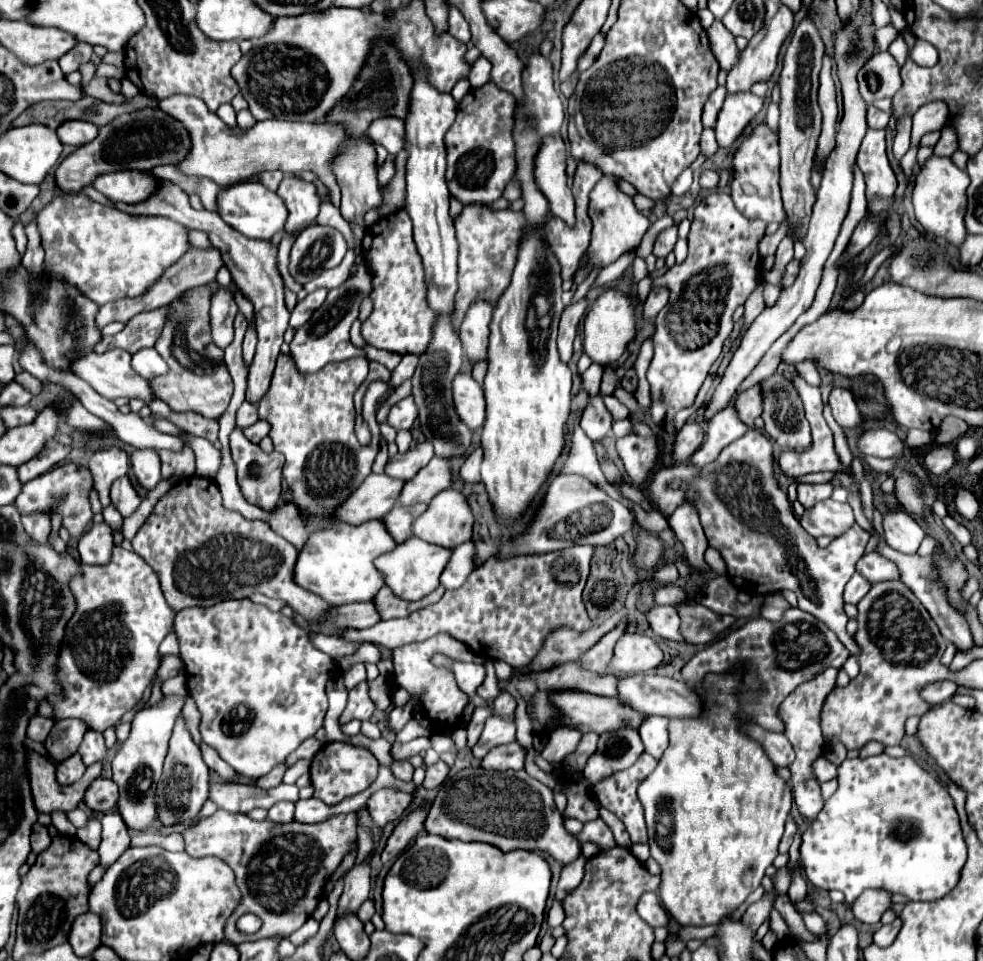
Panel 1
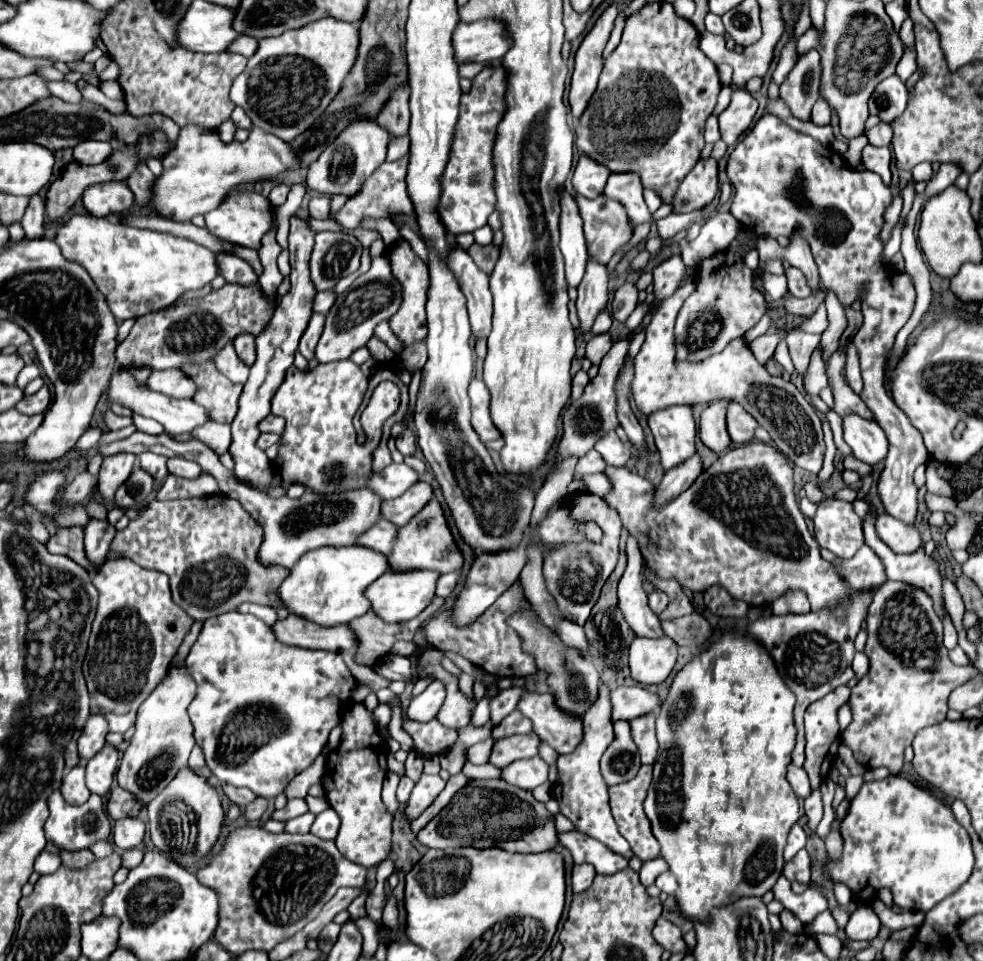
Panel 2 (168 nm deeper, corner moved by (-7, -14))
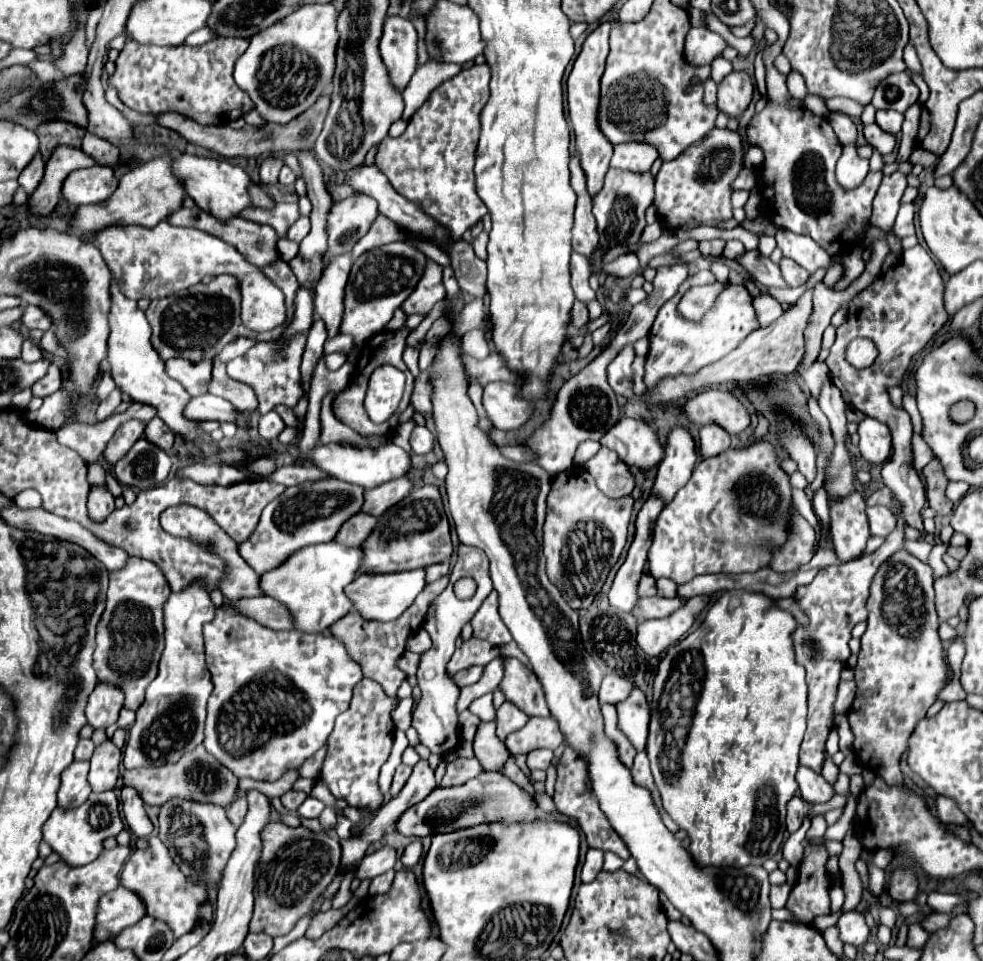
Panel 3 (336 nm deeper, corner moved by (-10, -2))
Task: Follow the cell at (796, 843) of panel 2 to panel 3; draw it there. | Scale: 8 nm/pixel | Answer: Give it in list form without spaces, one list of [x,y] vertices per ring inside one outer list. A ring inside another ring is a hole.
[[[795,795],[787,803],[787,829],[789,829],[789,833],[793,833],[801,827],[801,821],[805,815],[807,815],[807,803]]]

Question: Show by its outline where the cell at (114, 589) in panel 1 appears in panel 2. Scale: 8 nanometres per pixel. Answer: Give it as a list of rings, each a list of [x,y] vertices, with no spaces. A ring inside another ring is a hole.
[[[130,559],[106,561],[92,579],[100,593],[86,653],[90,713],[104,715],[110,731],[130,727],[144,699],[164,681],[168,665],[188,635],[194,619],[172,603],[168,577],[140,569]]]

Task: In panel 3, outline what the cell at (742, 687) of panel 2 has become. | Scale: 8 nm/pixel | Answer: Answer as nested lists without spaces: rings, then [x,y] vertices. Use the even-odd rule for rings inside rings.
[[[731,589],[725,591],[707,611],[705,621],[697,631],[687,635],[677,645],[669,647],[665,655],[657,663],[655,679],[653,679],[653,701],[649,705],[651,709],[651,721],[649,721],[649,737],[645,753],[651,761],[651,773],[655,777],[655,785],[661,793],[665,811],[673,817],[673,821],[689,833],[691,845],[689,851],[693,859],[699,865],[763,865],[767,859],[775,857],[781,851],[783,839],[785,839],[785,805],[791,795],[797,791],[797,761],[799,761],[799,745],[803,741],[805,733],[805,715],[807,715],[807,683],[805,683],[805,669],[795,663],[795,651],[791,635],[797,627],[797,621],[789,611],[783,611],[777,607],[777,603],[763,595],[763,593],[749,593],[743,589]]]

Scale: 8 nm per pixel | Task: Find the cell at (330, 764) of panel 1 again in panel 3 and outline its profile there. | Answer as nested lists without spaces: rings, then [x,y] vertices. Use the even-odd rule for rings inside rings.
[[[361,679],[353,687],[351,707],[343,715],[339,715],[335,731],[327,739],[327,755],[319,769],[317,781],[325,783],[337,799],[345,799],[351,807],[369,807],[371,811],[375,811],[383,803],[377,777],[393,747],[395,725],[391,719],[391,711],[397,707],[397,703],[399,699],[389,697],[377,681]]]

